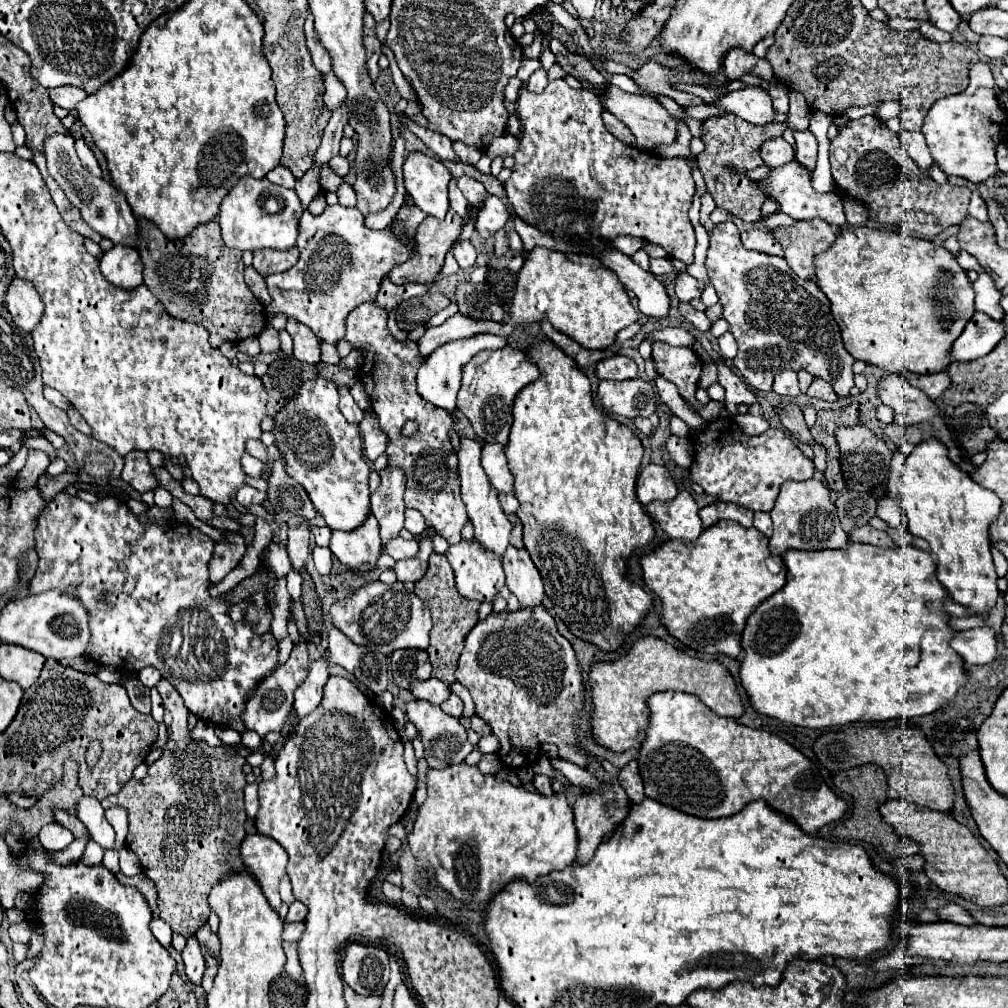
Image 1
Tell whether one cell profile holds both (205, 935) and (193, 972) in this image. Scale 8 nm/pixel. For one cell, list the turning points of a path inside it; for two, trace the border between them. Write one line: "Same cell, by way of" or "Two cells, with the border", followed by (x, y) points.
Two cells, with the border (195, 934), (196, 939), (200, 944), (200, 949), (205, 961), (205, 971), (203, 974), (201, 985)

